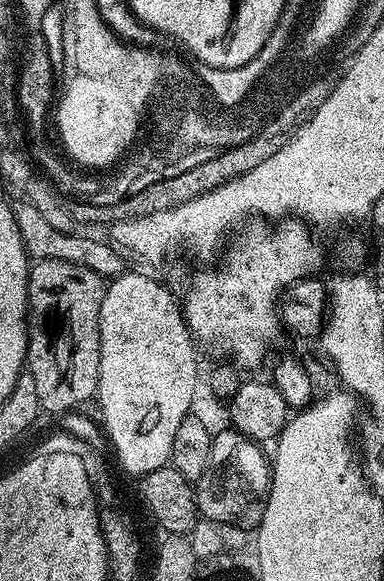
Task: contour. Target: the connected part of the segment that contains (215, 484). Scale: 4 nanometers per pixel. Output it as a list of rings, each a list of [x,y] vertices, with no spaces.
[[[226,428],[211,439],[209,468],[194,483],[195,505],[206,521],[239,526],[244,532],[258,527],[265,516],[271,491],[272,463],[263,455],[264,447],[253,438],[246,438],[234,428]]]

